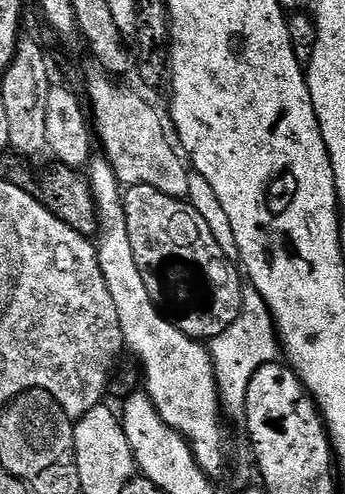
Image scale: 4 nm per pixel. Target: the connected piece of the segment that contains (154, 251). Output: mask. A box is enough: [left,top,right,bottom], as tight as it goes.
[122,185,232,277]

